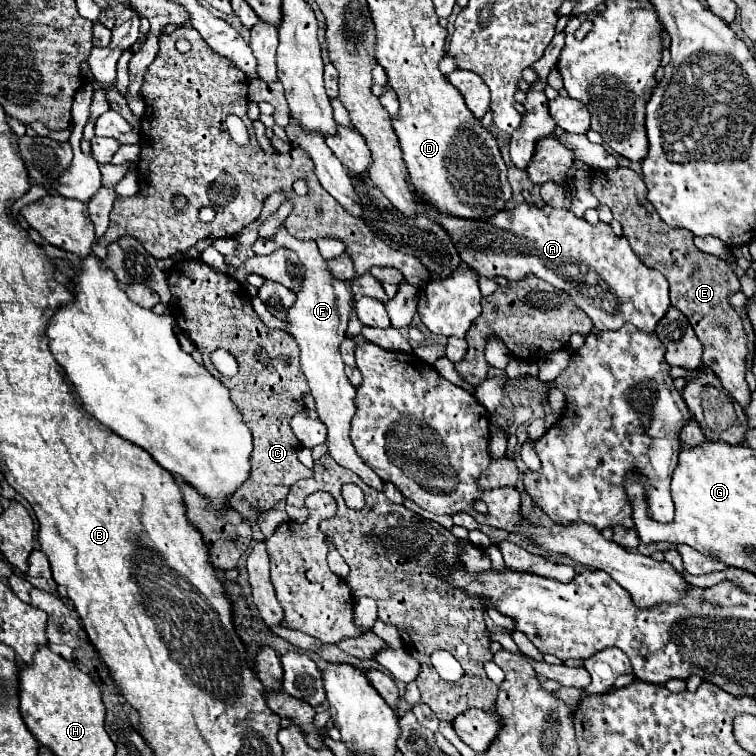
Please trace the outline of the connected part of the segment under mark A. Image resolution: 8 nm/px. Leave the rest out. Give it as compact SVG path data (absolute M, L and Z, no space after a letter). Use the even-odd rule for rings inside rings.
M520 204L514 210L504 210L484 220L462 220L428 208L426 214L444 226L462 262L480 276L522 280L532 272L568 292L592 318L596 330L618 330L624 322L632 322L642 332L654 332L656 322L670 308L668 280L658 270L644 266L632 252L630 242L624 236L618 238L606 222L592 226L570 210L538 208L534 204ZM586 270L596 274L596 284L586 284Z

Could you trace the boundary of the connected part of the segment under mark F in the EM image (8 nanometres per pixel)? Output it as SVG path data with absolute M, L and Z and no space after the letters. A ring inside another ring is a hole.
M280 224L278 232L272 238L272 244L274 246L270 250L280 248L280 246L294 250L304 266L304 278L302 278L300 292L296 294L296 302L292 304L292 310L288 310L284 324L288 326L296 344L300 346L302 372L308 378L310 392L316 400L316 412L328 428L328 454L340 466L356 472L368 486L372 486L374 490L382 490L380 478L376 478L376 474L360 460L360 456L356 454L356 450L350 442L350 420L356 410L354 408L356 388L352 388L352 384L348 382L348 378L344 374L344 362L342 362L340 350L338 350L340 342L346 338L344 334L346 334L346 328L350 322L350 312L354 308L354 296L350 292L350 286L348 286L348 282L332 278L332 274L328 274L326 260L318 252L318 246L314 240L292 238L292 234L288 234L288 230L284 230L284 224Z

